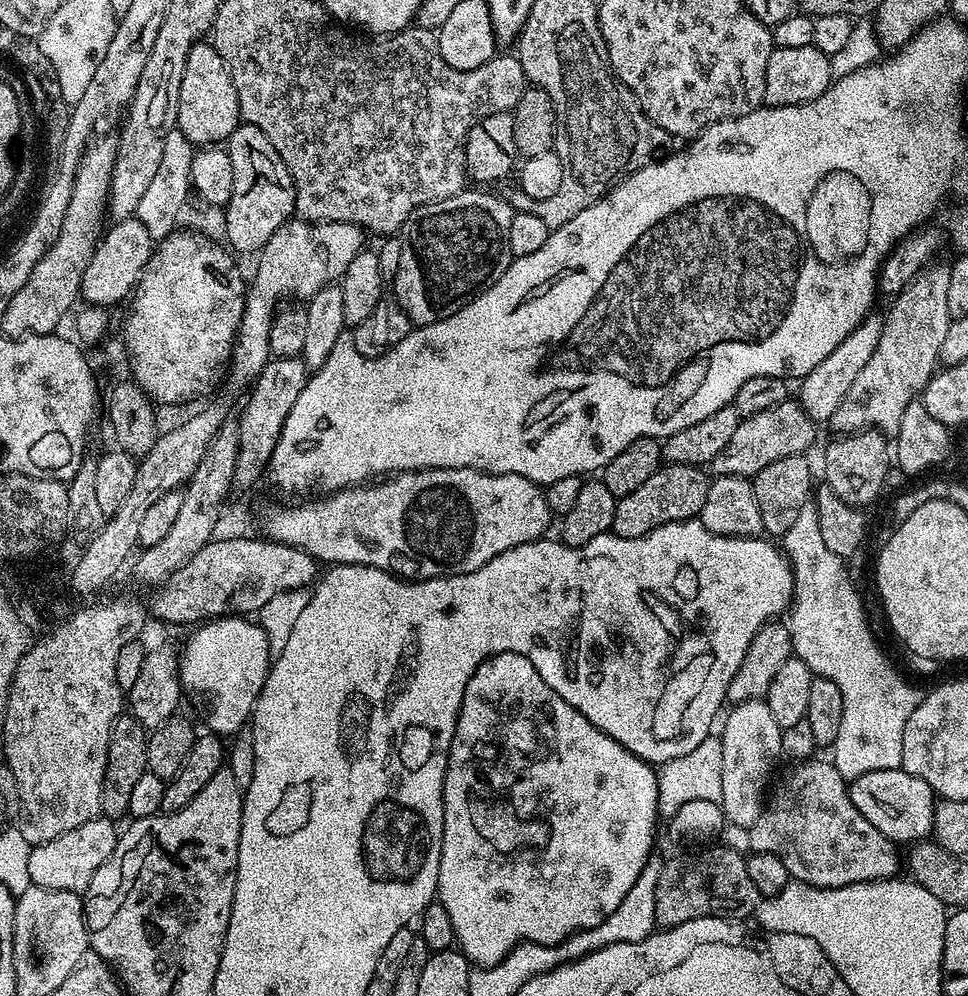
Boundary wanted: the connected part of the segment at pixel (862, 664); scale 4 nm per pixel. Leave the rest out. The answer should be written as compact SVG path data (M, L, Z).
M815 499L808 500L806 506L802 506L798 518L791 524L790 530L786 530L782 538L782 551L792 565L794 599L790 605L790 631L795 659L806 662L813 677L830 678L830 682L835 682L838 690L842 690L842 726L830 749L832 765L849 782L862 774L870 774L870 770L899 768L902 762L902 730L906 730L910 714L914 714L920 704L922 692L914 685L907 684L900 677L899 670L884 657L884 652L868 625L860 592L852 585L852 580L844 569L846 560L825 545Z

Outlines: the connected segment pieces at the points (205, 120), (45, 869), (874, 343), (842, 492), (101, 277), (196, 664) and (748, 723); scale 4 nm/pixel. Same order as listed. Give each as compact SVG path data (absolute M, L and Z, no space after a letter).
M197 42L193 45L186 58L186 70L182 77L181 94L178 97L178 112L175 127L189 140L193 146L216 146L227 141L228 136L241 123L238 94L228 72L226 62L214 50L211 43Z
M97 818L90 822L82 822L74 830L62 834L62 838L54 838L45 844L37 844L30 854L30 878L37 884L50 890L66 890L67 892L87 893L94 874L98 874L98 866L102 866L116 849L118 828L107 818Z
M869 314L854 331L846 338L842 338L842 342L838 342L838 346L834 346L831 354L826 354L826 358L822 358L822 362L818 362L818 366L814 366L814 370L810 370L810 374L806 374L799 381L798 403L804 407L811 420L831 421L834 410L838 410L838 406L842 406L842 398L846 398L846 390L850 390L854 378L858 378L862 366L870 362L870 354L874 354L874 349L878 346L878 338L882 338L884 325L884 316L876 315Z
M865 428L862 432L850 432L837 435L836 440L828 444L828 449L824 452L824 478L823 483L830 490L842 499L842 501L852 504L853 507L861 510L867 509L867 504L872 504L880 496L880 491L884 488L884 483L888 480L888 464L890 468L890 440L883 432L877 432L875 428Z
M138 219L117 220L101 235L94 254L82 274L80 296L92 306L111 306L133 295L140 276L154 251L154 241Z
M221 616L201 623L192 636L192 644L182 648L180 686L200 700L207 731L221 738L232 736L249 723L252 707L268 677L274 659L267 634L259 623L242 616Z
M765 699L748 700L733 705L720 732L723 742L722 798L719 803L725 821L747 830L761 816L768 794L768 782L777 758L781 757L781 734L783 729L775 721L774 714Z

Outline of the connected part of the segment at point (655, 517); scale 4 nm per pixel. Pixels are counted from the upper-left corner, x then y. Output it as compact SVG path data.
M665 463L634 494L619 497L614 510L611 533L622 538L642 538L663 524L679 520L694 520L699 517L702 506L706 506L706 494L710 476L703 467L695 464Z

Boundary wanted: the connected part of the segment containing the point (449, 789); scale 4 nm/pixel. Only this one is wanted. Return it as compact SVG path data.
M503 652L497 656L491 656L489 660L484 660L482 666L478 666L478 670L474 670L470 682L466 682L466 690L464 691L462 706L460 707L458 722L456 723L456 733L448 751L448 765L446 766L446 778L444 779L442 858L438 866L436 894L438 903L446 906L446 914L450 914L450 922L454 926L454 934L456 935L456 944L458 945L459 951L463 952L473 965L479 966L481 969L492 968L495 964L502 963L506 958L506 954L510 954L510 950L514 946L518 946L519 944L555 946L565 940L567 936L572 936L576 932L585 932L602 922L606 922L606 918L610 918L610 914L614 914L614 910L618 910L618 906L622 906L622 898L626 898L626 894L630 894L630 886L634 886L634 882L638 882L638 874L642 874L645 864L648 863L650 857L653 855L652 839L656 836L656 820L658 821L659 810L660 782L657 769L653 765L647 764L642 758L638 758L630 750L626 750L626 746L622 746L617 740L610 738L610 734L598 730L598 726L594 726L594 722L587 720L581 712L574 710L570 706L570 702L566 702L557 692L550 690L550 686L546 686L546 682L542 678L542 674L538 674L538 670L534 670L534 666L522 654Z

